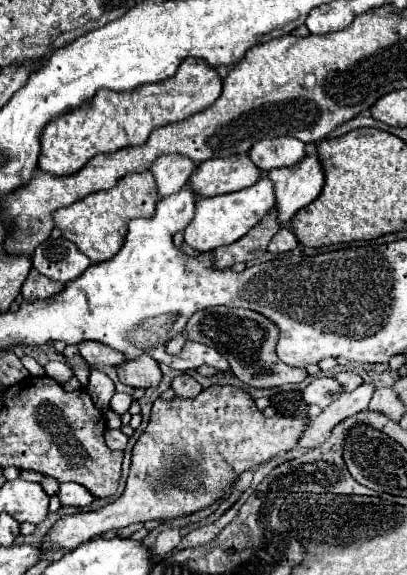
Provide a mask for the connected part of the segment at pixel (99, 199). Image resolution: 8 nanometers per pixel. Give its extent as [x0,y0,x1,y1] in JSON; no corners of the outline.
[52,172,158,262]

